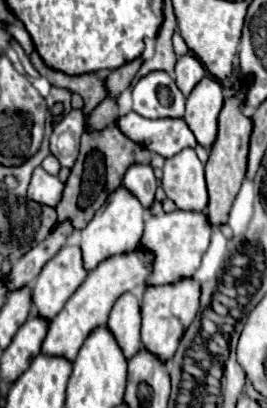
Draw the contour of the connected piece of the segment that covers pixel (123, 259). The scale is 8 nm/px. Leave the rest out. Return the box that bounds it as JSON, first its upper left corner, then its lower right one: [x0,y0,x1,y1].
[42,246,154,360]

